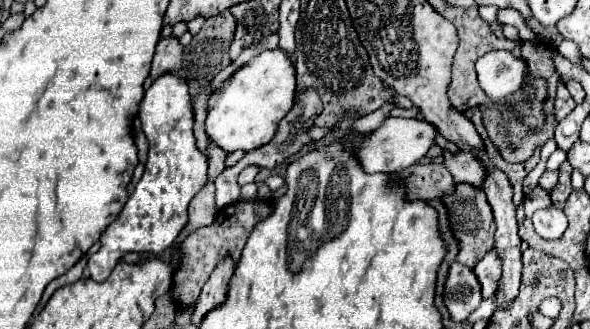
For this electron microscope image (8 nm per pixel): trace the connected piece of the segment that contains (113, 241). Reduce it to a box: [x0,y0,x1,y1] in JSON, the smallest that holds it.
[88,74,208,282]

